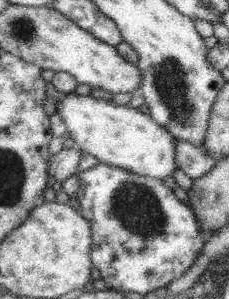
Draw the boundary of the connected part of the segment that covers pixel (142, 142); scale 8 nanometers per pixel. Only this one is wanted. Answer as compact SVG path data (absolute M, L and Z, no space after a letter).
M73 91L62 99L56 99L55 112L69 133L68 144L92 155L98 163L161 181L170 178L178 168L174 159L175 138L138 108L116 105L111 100L100 100L90 95L77 95Z

